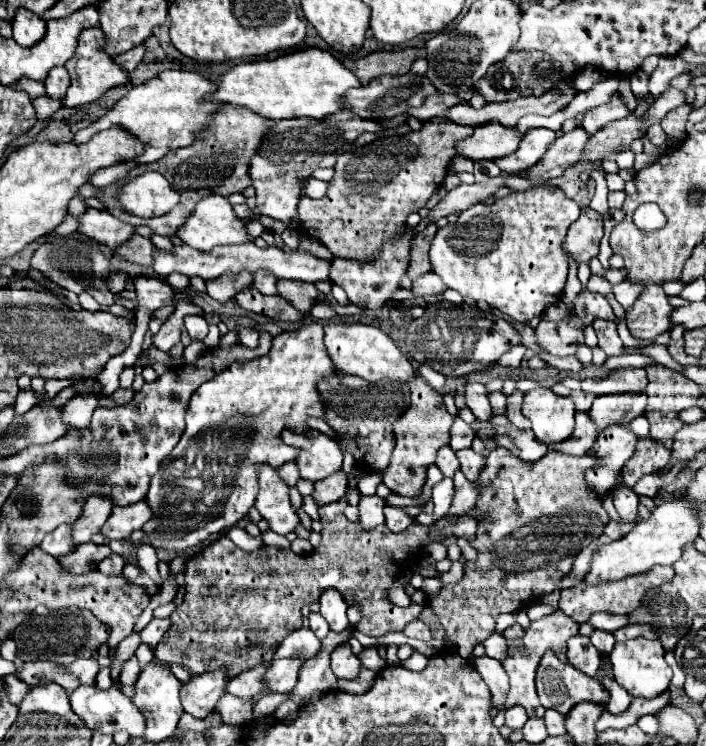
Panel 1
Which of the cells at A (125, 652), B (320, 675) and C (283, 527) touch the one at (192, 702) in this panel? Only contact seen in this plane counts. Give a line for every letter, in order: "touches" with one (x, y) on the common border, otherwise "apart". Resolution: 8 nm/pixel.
A: apart
B: apart
C: apart

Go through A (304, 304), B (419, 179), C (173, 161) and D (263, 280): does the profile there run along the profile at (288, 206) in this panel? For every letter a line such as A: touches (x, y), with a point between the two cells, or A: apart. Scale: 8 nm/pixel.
A: apart
B: touches (309, 197)
C: touches (248, 169)
D: apart

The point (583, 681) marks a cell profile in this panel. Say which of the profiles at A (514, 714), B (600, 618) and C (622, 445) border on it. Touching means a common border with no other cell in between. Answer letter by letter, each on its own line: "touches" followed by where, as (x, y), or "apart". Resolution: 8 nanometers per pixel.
A: apart
B: apart
C: apart

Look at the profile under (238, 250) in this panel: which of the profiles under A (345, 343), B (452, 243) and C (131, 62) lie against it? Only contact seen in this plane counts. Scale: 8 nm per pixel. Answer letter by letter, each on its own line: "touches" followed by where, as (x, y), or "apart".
A: apart
B: apart
C: apart

